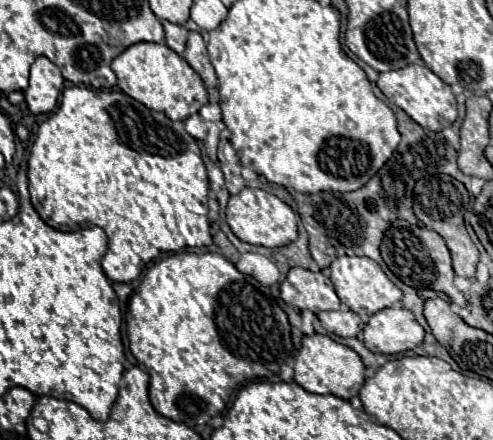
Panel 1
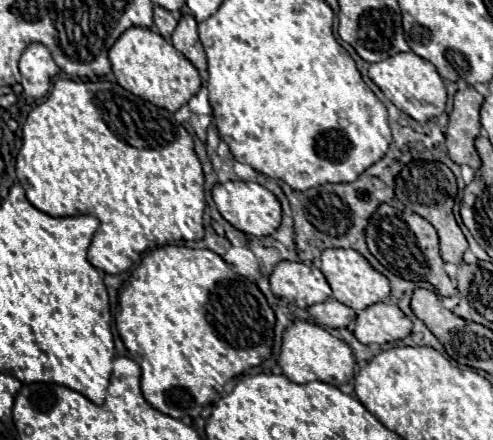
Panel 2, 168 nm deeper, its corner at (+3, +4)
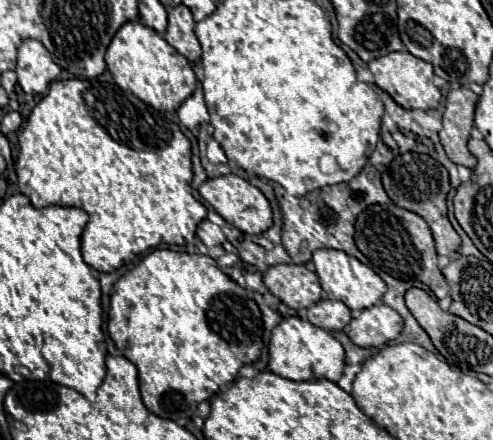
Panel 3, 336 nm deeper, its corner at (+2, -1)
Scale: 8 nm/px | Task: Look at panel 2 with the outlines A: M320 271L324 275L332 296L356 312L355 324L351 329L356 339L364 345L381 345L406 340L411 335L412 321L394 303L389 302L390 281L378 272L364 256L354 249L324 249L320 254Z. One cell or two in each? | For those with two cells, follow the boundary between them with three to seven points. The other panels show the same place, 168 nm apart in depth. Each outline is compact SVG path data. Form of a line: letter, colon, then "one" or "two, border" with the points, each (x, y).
A: two, border (388, 300), (374, 302), (356, 314)

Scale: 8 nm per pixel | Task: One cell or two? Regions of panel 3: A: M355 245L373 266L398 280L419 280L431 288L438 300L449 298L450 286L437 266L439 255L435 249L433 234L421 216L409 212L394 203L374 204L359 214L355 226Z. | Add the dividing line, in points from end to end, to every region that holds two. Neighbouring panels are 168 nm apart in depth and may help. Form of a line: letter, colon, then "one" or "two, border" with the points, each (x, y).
A: one

